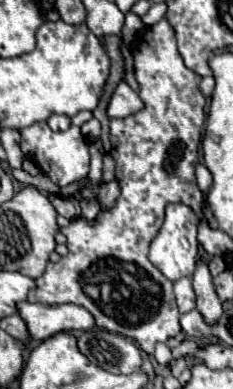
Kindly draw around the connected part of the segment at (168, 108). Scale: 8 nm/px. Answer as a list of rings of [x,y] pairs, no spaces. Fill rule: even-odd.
[[[166,19],[160,23],[146,27],[140,39],[134,45],[134,77],[140,85],[140,99],[144,101],[144,109],[124,117],[124,119],[110,119],[110,139],[114,145],[112,157],[116,159],[116,177],[120,179],[120,197],[110,211],[102,211],[98,215],[98,223],[94,227],[86,225],[84,219],[72,219],[60,232],[66,235],[70,251],[56,263],[48,263],[42,277],[36,279],[36,287],[28,293],[26,301],[30,303],[74,303],[84,307],[92,313],[94,323],[100,329],[124,335],[134,339],[142,351],[152,353],[158,341],[168,341],[180,333],[178,323],[178,307],[174,301],[172,281],[166,279],[148,259],[148,249],[156,233],[164,223],[164,207],[168,203],[178,201],[194,201],[194,213],[198,219],[206,219],[202,211],[202,191],[196,185],[194,167],[198,163],[198,143],[202,137],[204,125],[204,105],[206,99],[198,91],[200,77],[190,71],[178,49],[174,31]]]

